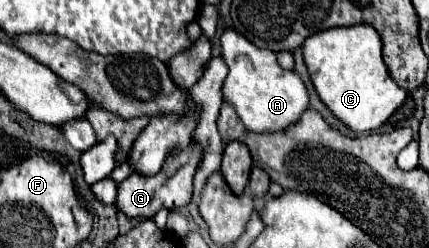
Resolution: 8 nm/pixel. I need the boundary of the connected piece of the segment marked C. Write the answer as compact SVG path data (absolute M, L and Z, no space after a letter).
M370 25L336 27L314 33L304 41L302 55L320 101L354 133L378 129L406 99L406 91L398 87L386 71L380 35Z

